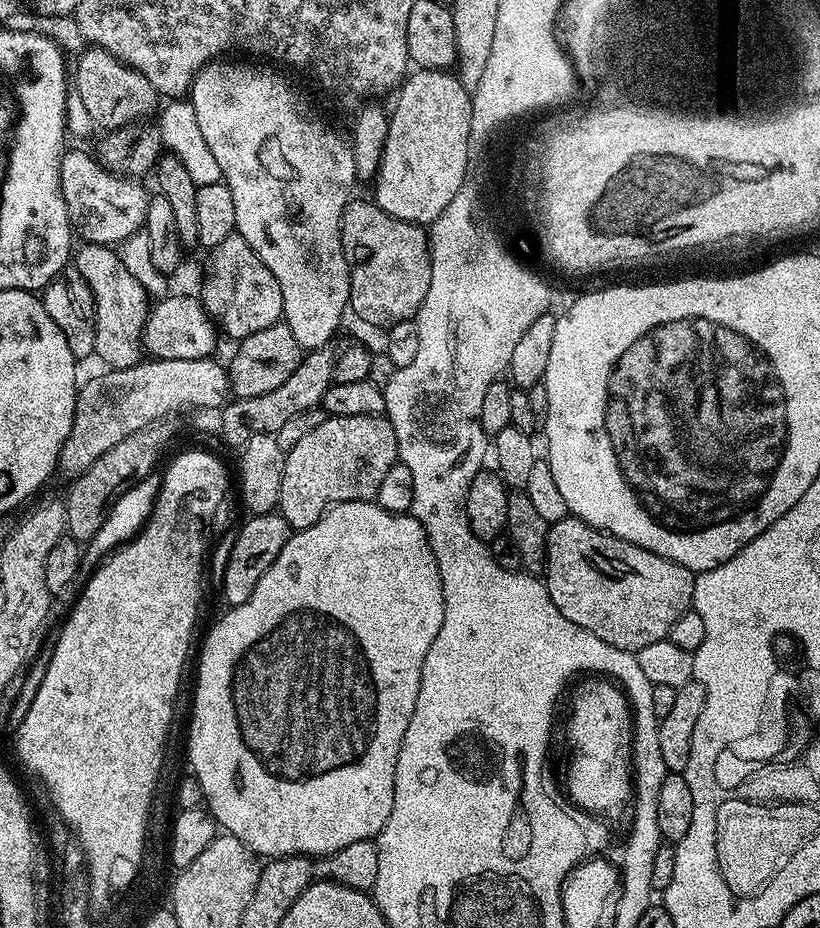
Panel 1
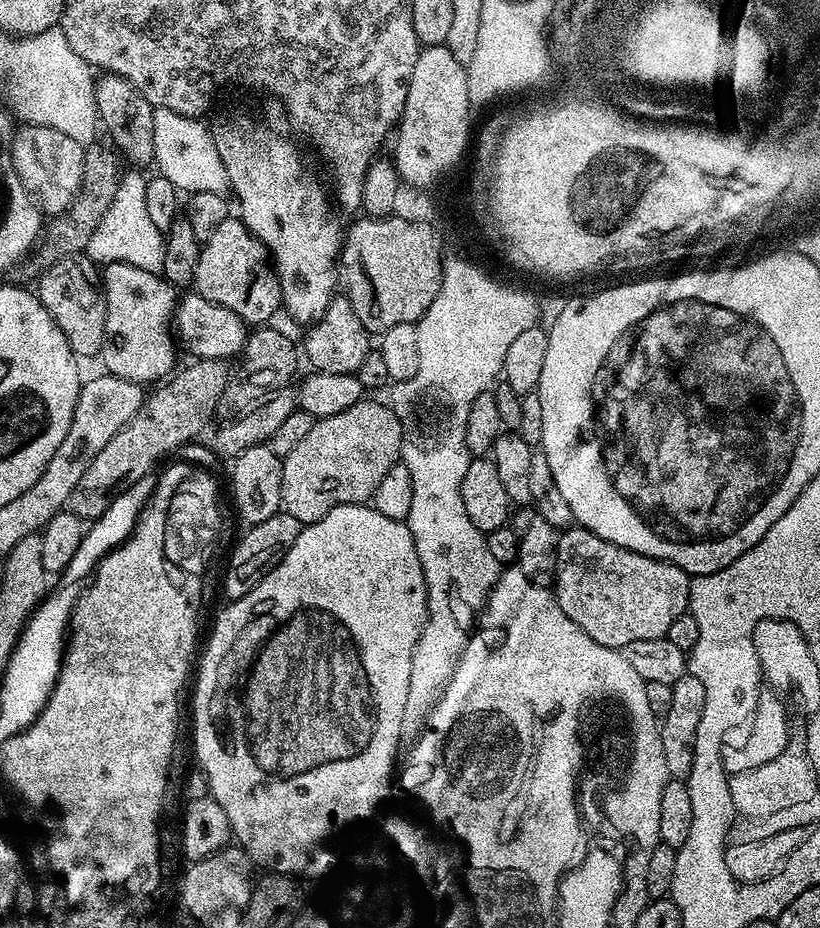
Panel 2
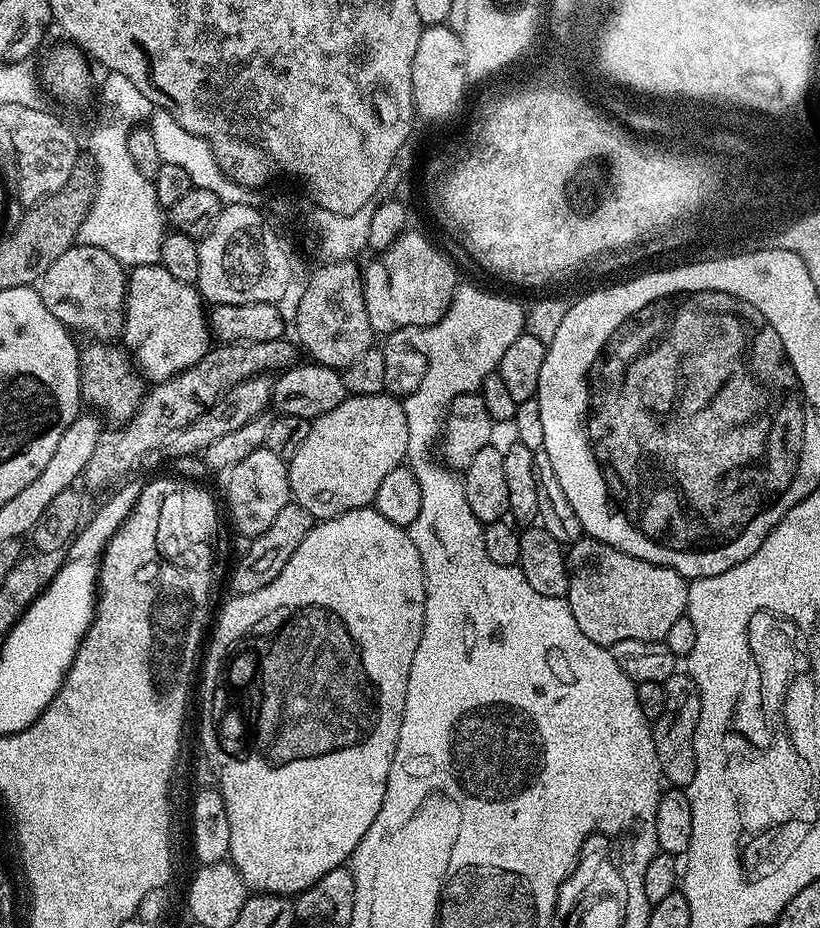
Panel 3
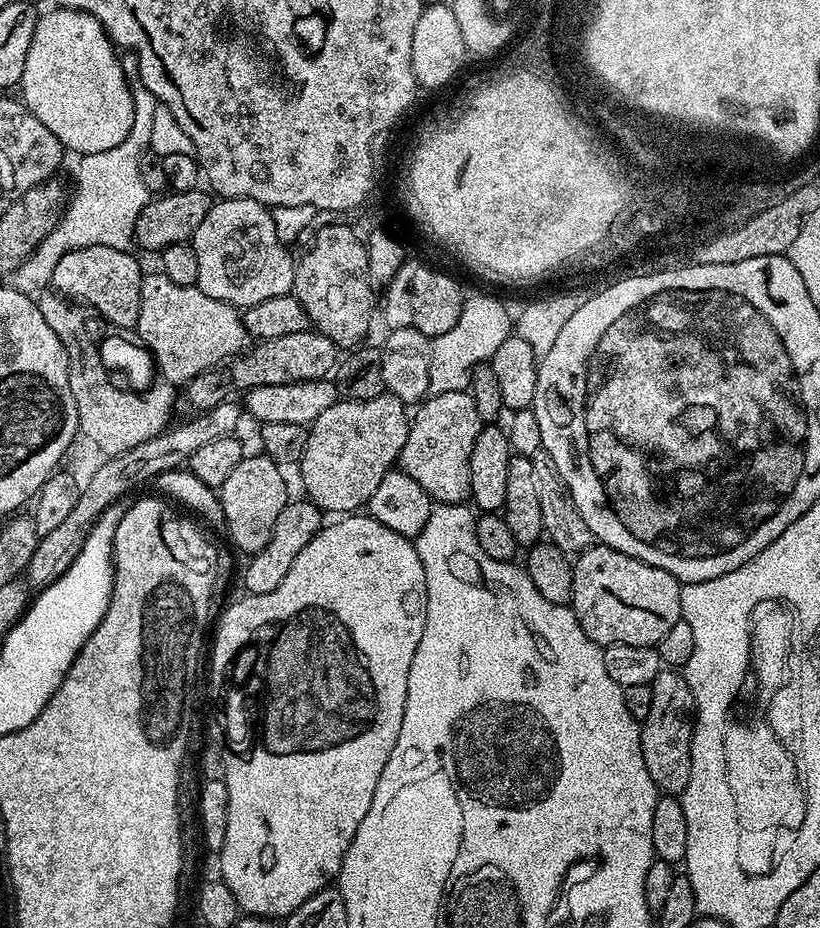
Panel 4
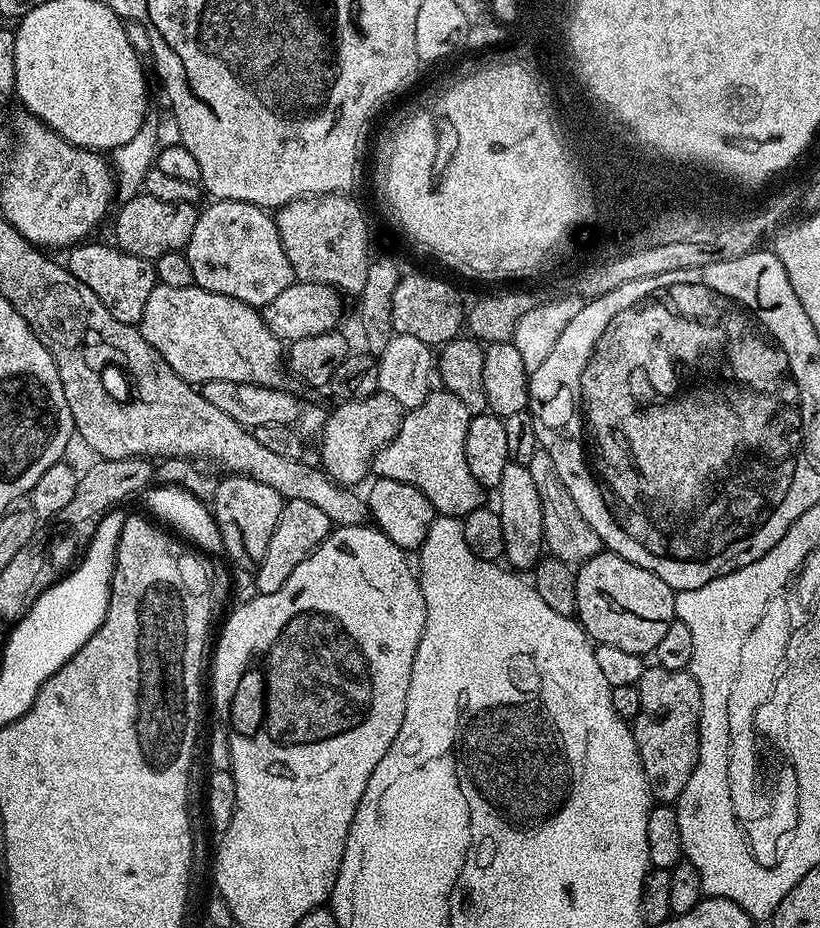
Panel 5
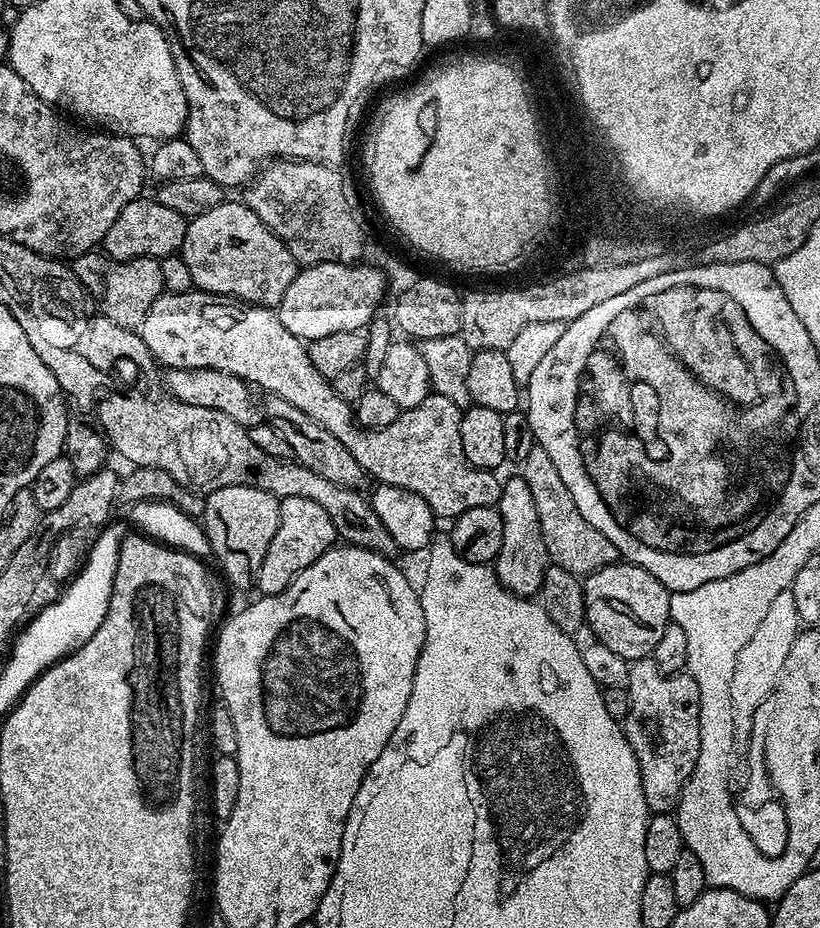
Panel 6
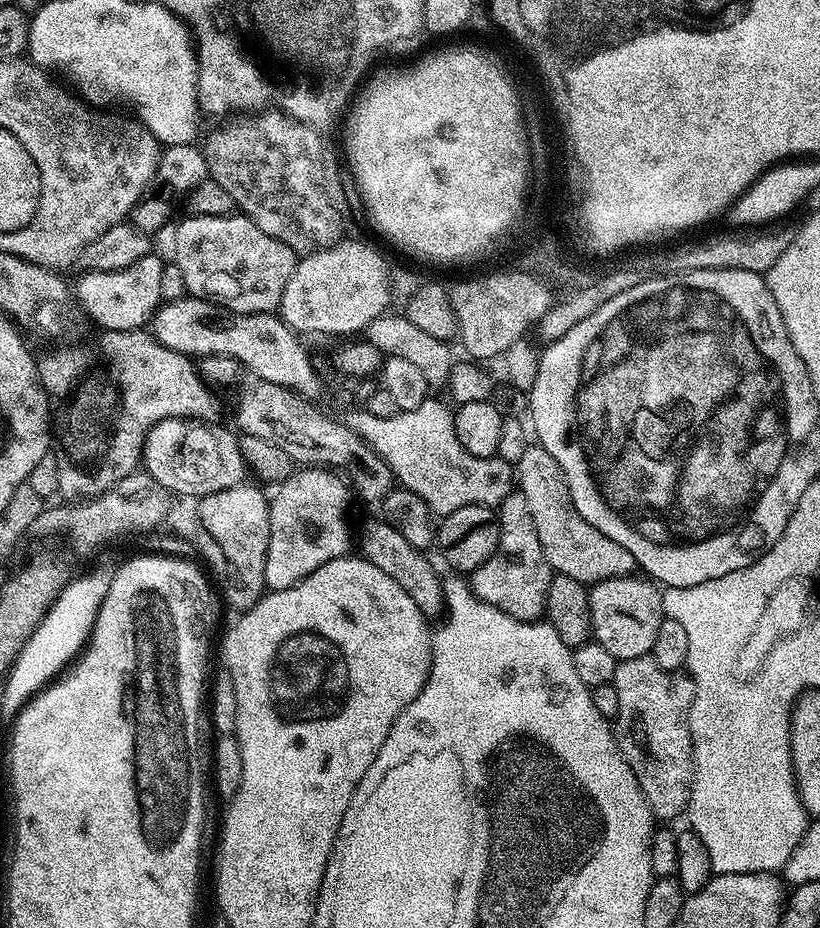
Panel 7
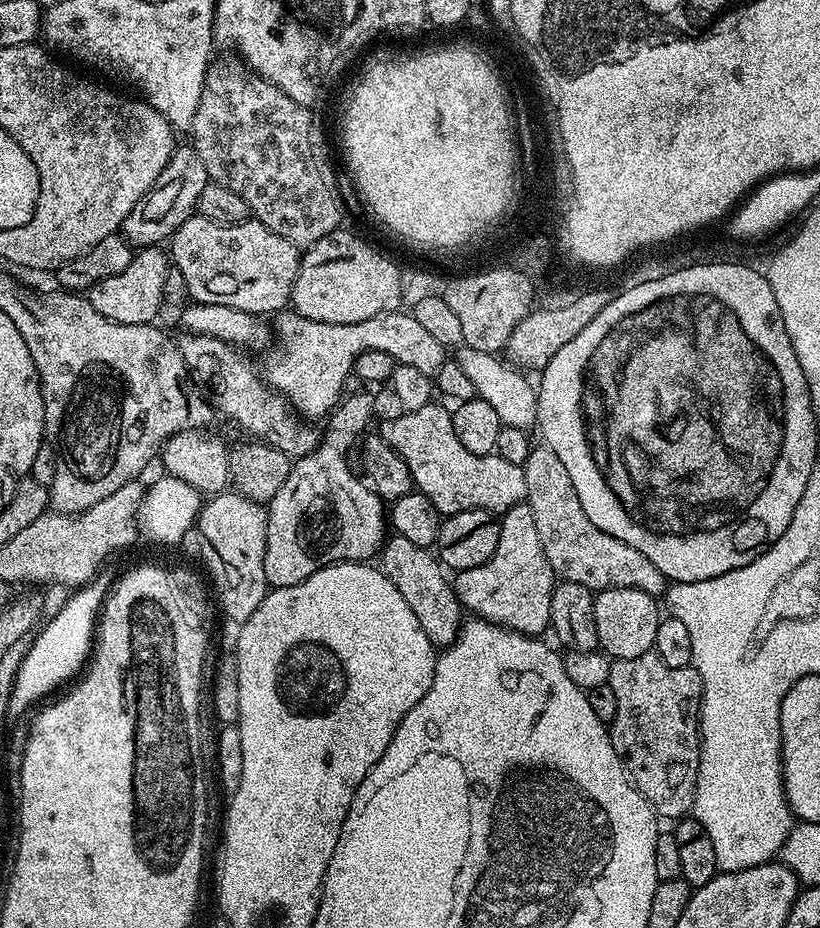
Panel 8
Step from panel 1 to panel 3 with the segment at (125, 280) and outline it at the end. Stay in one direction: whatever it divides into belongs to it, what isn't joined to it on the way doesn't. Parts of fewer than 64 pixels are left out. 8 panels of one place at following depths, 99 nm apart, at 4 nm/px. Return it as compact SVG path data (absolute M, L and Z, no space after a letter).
M160 263L147 264L146 266L131 269L128 272L128 293L124 303L124 335L122 343L129 348L127 351L145 381L159 382L177 376L182 370L194 366L194 362L201 360L213 347L214 337L205 301L193 285L178 282L178 278L173 278L170 270L163 268Z

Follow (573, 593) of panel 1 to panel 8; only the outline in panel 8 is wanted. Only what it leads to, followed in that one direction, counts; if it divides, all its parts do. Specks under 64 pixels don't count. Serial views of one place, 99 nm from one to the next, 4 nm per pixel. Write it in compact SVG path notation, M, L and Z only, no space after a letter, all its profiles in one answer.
M606 588L595 593L594 626L597 645L612 660L638 658L653 651L656 647L656 635L662 619L662 611L657 597L633 588Z

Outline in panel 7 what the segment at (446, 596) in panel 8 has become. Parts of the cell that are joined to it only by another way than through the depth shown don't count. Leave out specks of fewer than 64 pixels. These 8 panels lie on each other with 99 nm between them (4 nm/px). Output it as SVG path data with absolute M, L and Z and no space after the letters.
M379 515L368 516L360 524L360 549L359 555L365 560L369 560L382 574L390 574L410 598L418 606L418 610L425 618L439 617L444 612L444 585L442 576L432 569L432 564L427 560L425 553L419 548L410 546L394 526L390 526Z

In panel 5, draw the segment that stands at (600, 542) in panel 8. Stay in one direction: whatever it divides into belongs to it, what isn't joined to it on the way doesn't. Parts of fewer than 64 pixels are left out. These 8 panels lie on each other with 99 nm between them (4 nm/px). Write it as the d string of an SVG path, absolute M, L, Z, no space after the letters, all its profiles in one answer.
M538 450L528 463L534 483L538 485L538 498L542 498L542 530L544 531L544 547L551 555L562 562L573 566L586 563L602 551L598 534L594 534L594 526L582 518L582 510L570 498L570 490L566 490L566 482L558 478L558 469L554 467L554 458L543 450Z

